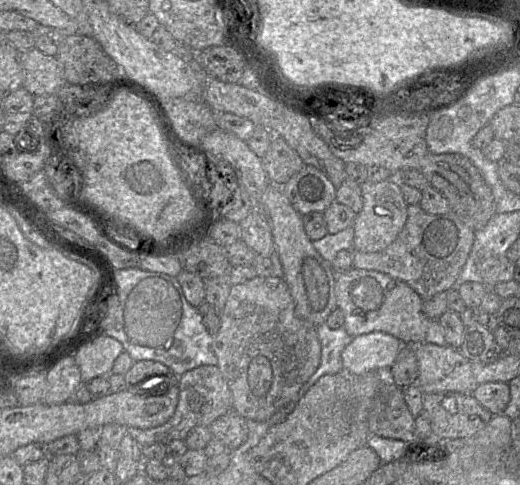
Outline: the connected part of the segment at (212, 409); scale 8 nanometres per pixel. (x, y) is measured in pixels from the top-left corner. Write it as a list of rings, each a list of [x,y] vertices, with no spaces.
[[[201,365],[178,377],[178,403],[172,417],[162,425],[153,428],[128,427],[129,434],[139,445],[155,442],[169,443],[184,440],[196,426],[210,426],[220,416],[232,410],[232,394],[218,365]]]

